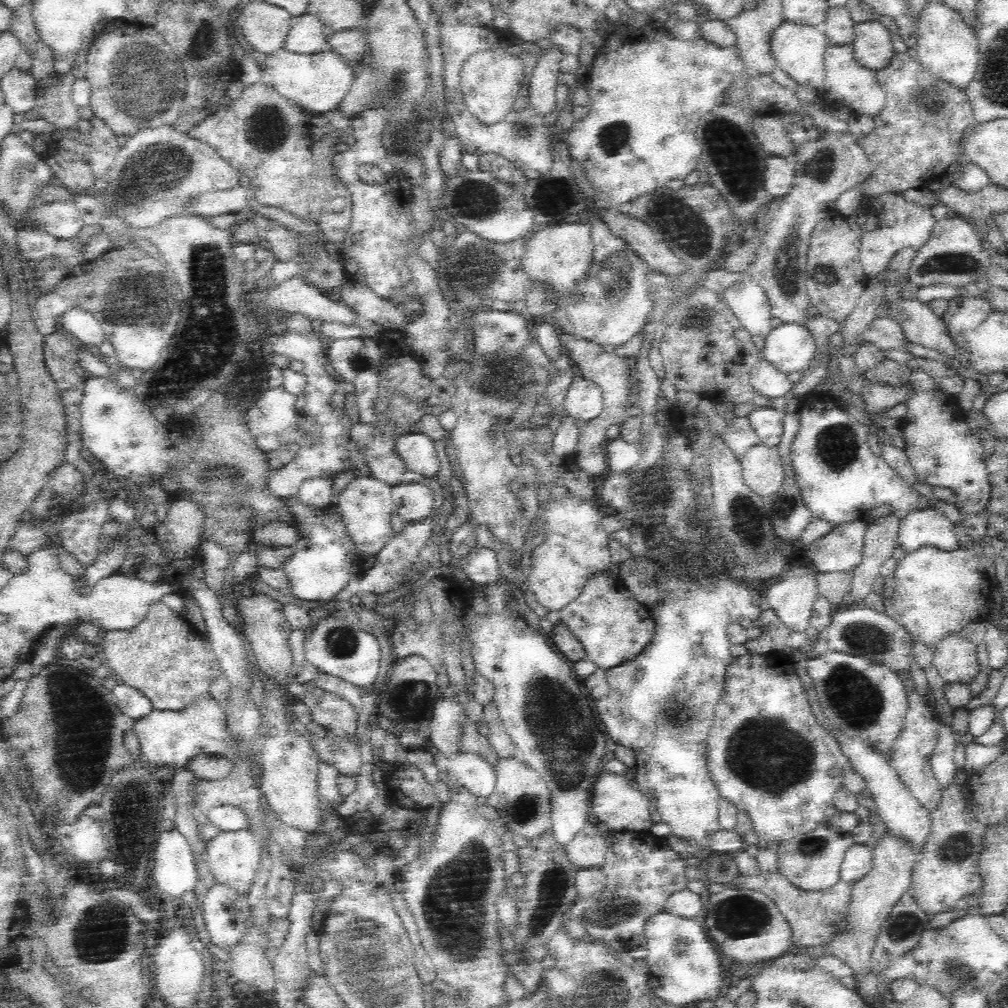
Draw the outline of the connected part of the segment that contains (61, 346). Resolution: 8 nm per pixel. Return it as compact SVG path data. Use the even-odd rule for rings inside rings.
M53 332L43 337L45 364L60 390L81 386L84 380L75 371L82 348L66 333Z

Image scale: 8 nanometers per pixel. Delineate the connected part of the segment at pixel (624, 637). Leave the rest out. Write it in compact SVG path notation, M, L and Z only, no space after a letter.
M609 570L590 576L576 600L559 610L560 621L584 647L586 656L597 668L608 670L629 661L650 644L655 633L654 618L650 609L638 602L623 582Z

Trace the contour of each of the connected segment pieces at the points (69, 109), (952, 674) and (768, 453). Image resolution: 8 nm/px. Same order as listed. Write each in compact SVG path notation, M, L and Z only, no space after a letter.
M53 71L36 84L35 111L58 129L76 129L80 109L74 105L72 89L75 77L71 72L60 75Z
M952 633L936 645L931 664L946 684L970 684L981 669L979 653L977 646L962 633Z
M758 444L740 459L743 481L758 496L776 494L784 482L783 462L776 447Z

